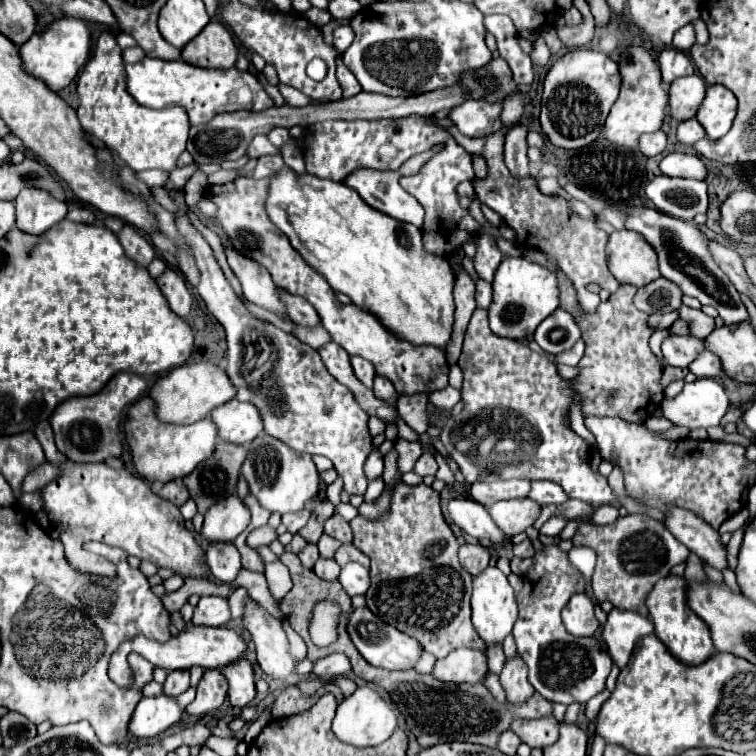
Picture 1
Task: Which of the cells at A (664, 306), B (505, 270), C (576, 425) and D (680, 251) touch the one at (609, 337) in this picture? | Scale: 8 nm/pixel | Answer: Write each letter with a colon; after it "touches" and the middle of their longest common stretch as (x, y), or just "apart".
A: touches (637, 307)
B: touches (549, 271)
C: touches (579, 407)
D: apart

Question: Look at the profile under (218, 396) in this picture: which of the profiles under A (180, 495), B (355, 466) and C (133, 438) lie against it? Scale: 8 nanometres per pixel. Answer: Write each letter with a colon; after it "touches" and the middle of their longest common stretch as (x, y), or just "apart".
A: apart
B: touches (230, 381)
C: touches (170, 423)

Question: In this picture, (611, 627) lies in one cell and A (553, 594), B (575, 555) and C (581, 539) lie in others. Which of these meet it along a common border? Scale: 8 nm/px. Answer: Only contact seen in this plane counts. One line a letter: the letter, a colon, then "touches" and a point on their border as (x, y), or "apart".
A: touches (609, 655)
B: apart
C: touches (632, 611)

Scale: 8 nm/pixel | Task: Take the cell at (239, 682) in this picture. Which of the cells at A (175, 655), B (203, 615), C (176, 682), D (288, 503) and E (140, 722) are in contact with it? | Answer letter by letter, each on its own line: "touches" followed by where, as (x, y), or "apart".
A: touches (232, 663)
B: apart
C: apart
D: apart
E: apart

